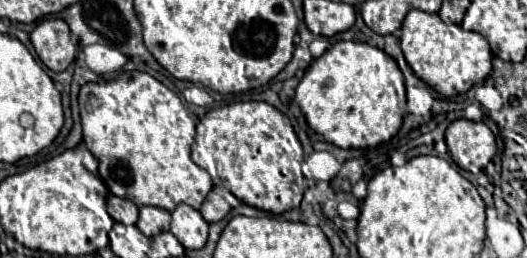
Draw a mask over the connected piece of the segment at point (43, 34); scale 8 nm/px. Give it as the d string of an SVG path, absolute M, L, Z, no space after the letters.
M44 19L30 33L30 41L40 61L50 71L64 71L76 53L70 27L62 19Z

